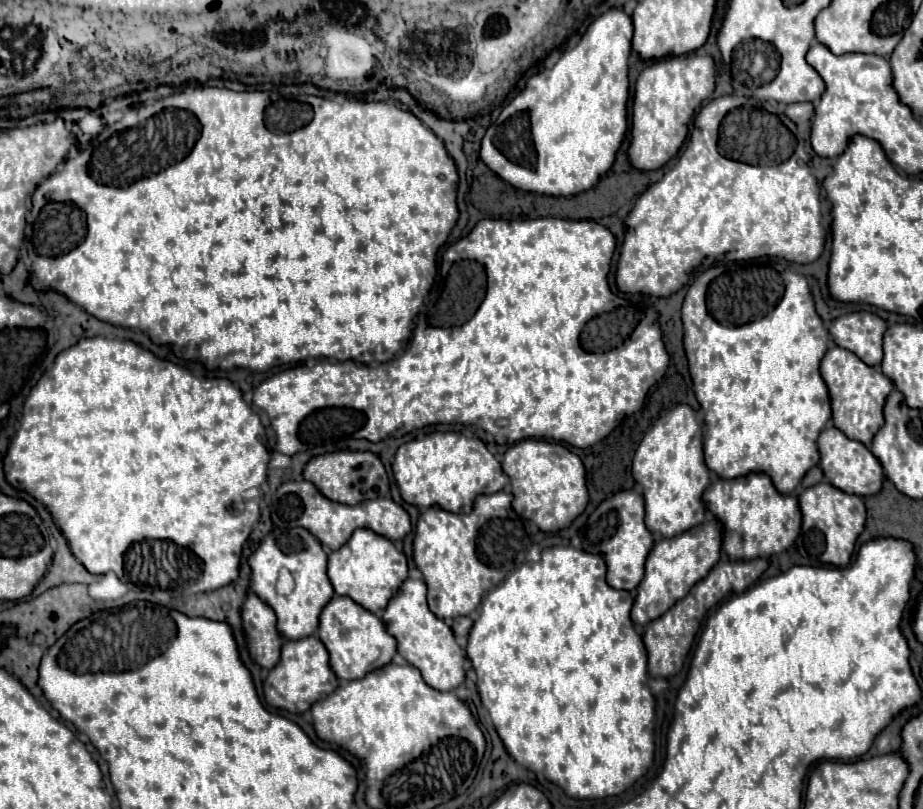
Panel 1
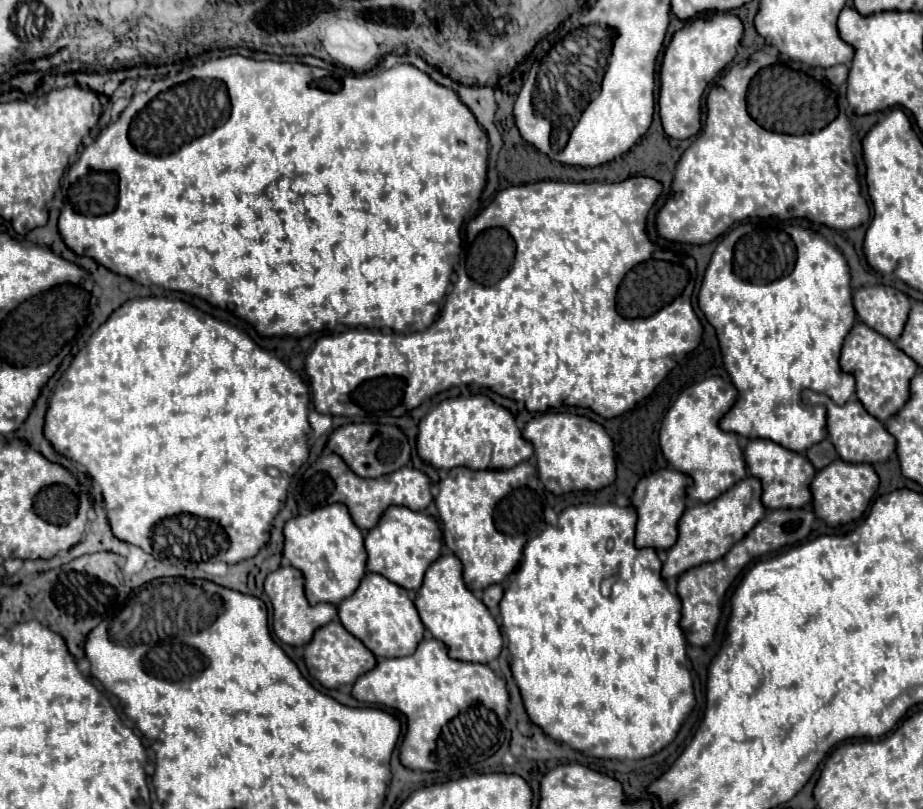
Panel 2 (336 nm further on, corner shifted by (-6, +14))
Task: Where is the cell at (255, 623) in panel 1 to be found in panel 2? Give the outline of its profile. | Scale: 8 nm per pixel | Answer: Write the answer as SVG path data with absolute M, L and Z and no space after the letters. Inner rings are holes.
M282 565L278 567L274 573L270 573L264 581L264 591L274 607L274 615L272 615L272 629L274 635L286 643L286 645L304 645L312 639L312 633L326 625L328 621L332 621L336 617L336 607L328 605L328 603L318 603L314 607L308 605L306 595L304 595L304 577L298 569L294 569L292 565Z

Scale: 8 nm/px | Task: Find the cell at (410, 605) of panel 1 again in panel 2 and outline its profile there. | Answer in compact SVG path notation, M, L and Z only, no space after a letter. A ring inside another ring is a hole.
M456 555L438 557L426 571L422 587L416 591L414 605L420 613L424 627L434 639L448 647L448 655L466 663L490 663L500 655L502 635L496 621L490 617L486 605L466 589L462 581L462 563Z

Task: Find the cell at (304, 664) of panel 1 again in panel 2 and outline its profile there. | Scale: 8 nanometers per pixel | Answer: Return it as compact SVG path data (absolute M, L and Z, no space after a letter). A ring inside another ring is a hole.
M338 619L326 623L320 627L312 641L304 647L304 663L310 671L310 675L326 689L338 689L342 685L352 685L360 675L370 671L376 665L376 657L358 641L354 635L350 635Z

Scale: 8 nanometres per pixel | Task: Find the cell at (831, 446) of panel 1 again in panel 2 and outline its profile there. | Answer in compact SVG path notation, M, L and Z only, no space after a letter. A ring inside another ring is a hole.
M848 401L842 407L834 403L828 405L828 435L840 459L848 463L870 463L870 465L884 463L896 447L896 439L886 431L886 427L878 419L874 419L862 407L860 401Z

